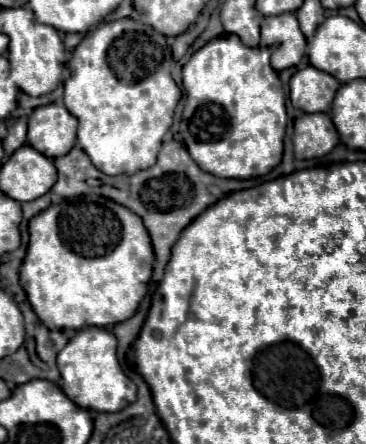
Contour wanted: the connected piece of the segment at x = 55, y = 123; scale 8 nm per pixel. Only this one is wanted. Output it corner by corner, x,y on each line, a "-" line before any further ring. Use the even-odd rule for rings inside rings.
44,105
34,109
28,121
28,143
50,159
66,155
76,143
78,119
64,105

